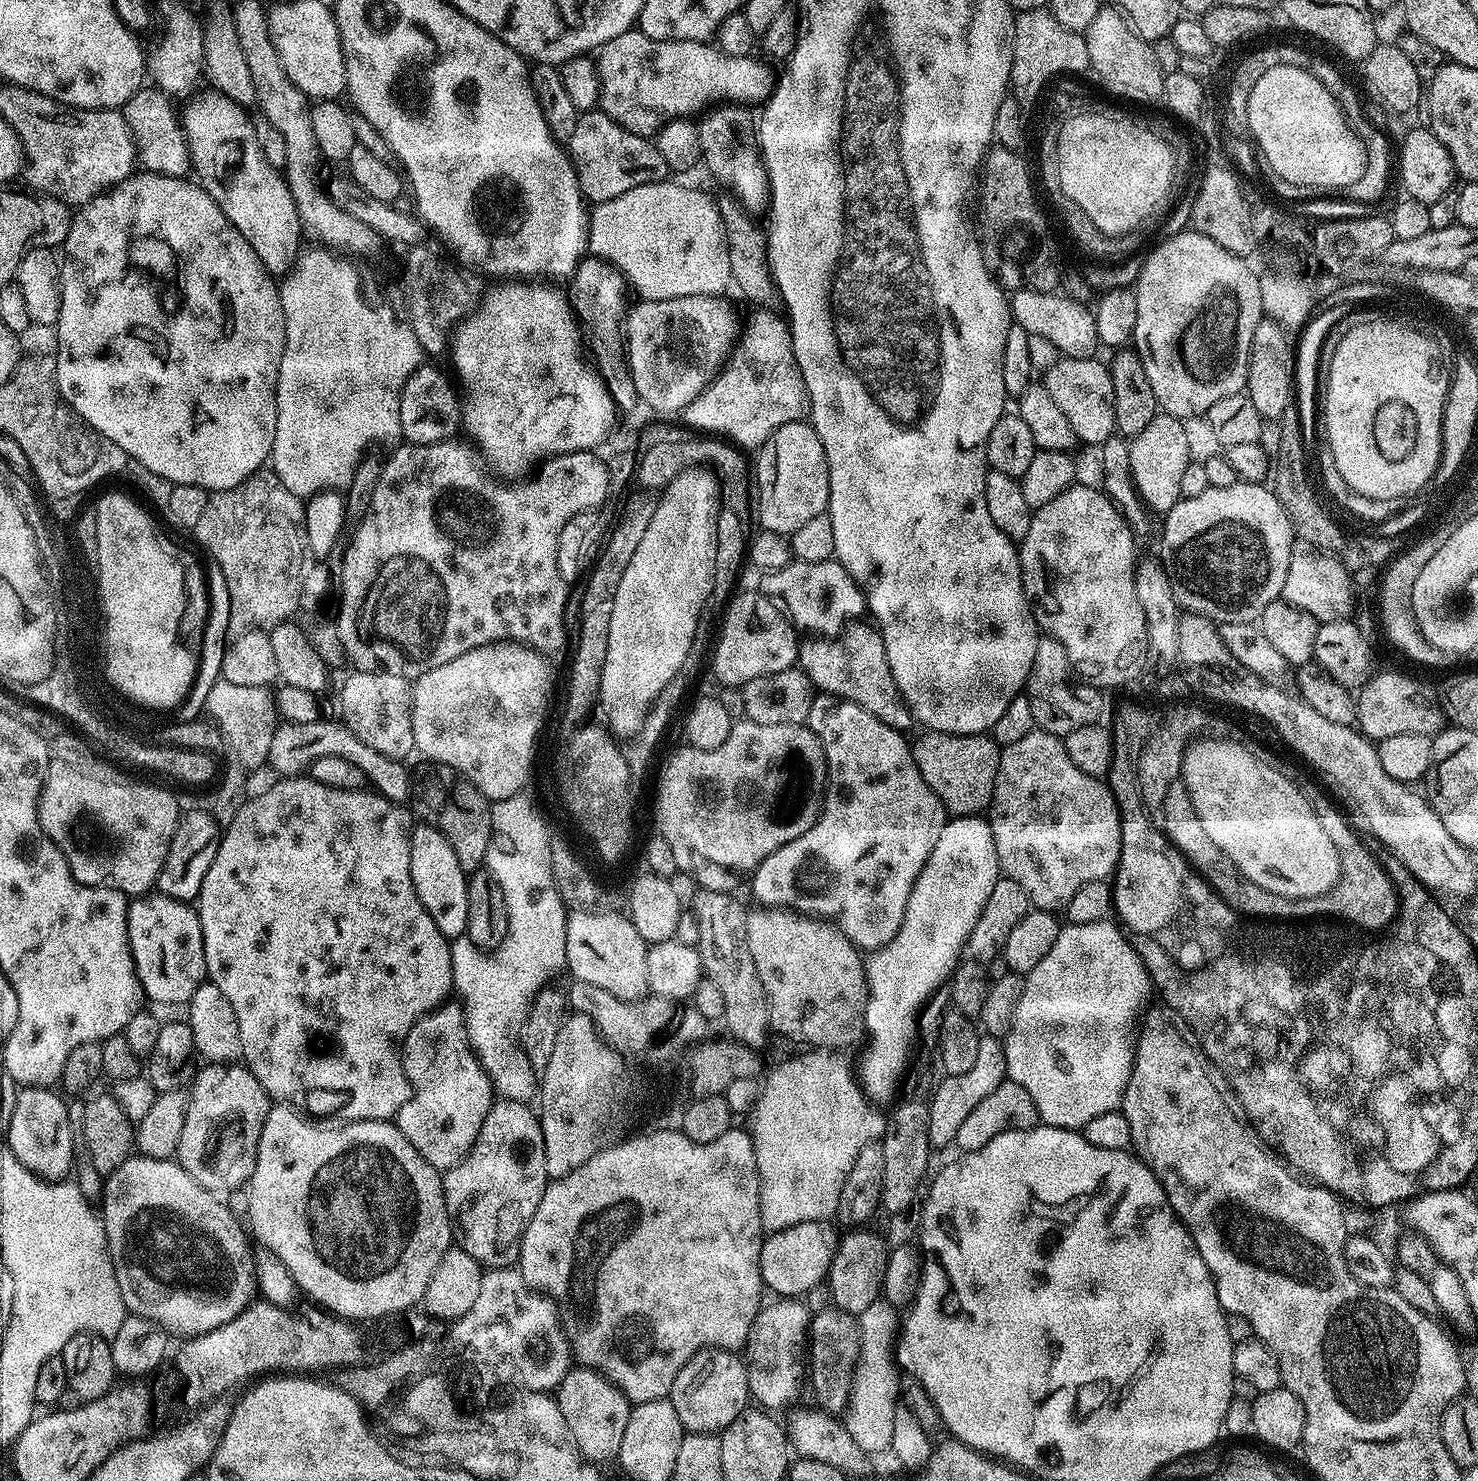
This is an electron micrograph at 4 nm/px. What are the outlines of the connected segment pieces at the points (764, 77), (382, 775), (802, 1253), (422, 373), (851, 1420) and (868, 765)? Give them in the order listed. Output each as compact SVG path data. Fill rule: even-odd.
M629 30L618 34L610 42L598 49L596 69L600 79L599 111L605 112L618 126L639 136L655 137L671 120L695 117L695 112L703 113L713 106L727 102L732 106L763 105L772 95L778 79L777 73L755 55L734 58L726 54L715 43L703 40L655 40L639 30Z
M321 718L314 722L298 722L289 724L287 722L277 723L274 730L274 738L270 738L270 754L268 764L274 771L280 772L281 777L296 778L307 773L314 762L320 758L346 758L362 770L365 781L380 795L388 800L404 802L410 796L410 776L403 767L401 761L394 758L386 758L384 754L378 754L378 750L370 750L358 734L354 734L339 719L327 720Z
M811 1220L802 1222L798 1226L784 1228L781 1232L771 1233L765 1239L760 1255L760 1279L763 1287L768 1288L780 1298L800 1298L803 1292L808 1292L811 1288L816 1288L825 1283L828 1279L828 1271L834 1262L836 1251L840 1245L841 1233L836 1232L837 1225L826 1220Z
M431 363L421 364L410 378L406 378L406 386L402 386L400 435L410 444L441 444L444 440L452 440L455 432L459 433L462 428L461 397L453 381L448 381Z
M875 1300L860 1313L860 1356L852 1376L852 1395L847 1399L844 1423L852 1439L867 1454L891 1449L891 1432L894 1427L894 1410L900 1398L901 1369L894 1355L898 1343L898 1329L902 1320L898 1309L887 1300Z
M813 695L806 727L822 742L822 750L826 754L828 763L828 783L820 816L814 822L814 826L810 826L810 830L806 830L806 834L794 838L794 842L786 842L786 846L774 850L774 854L770 854L757 865L756 871L750 877L752 892L760 899L757 901L761 905L791 908L810 916L833 921L836 927L842 930L842 934L846 934L846 938L850 938L850 942L857 948L875 950L891 942L902 926L902 918L906 914L906 902L910 898L914 882L918 878L922 866L926 866L926 858L930 858L930 850L934 850L938 836L944 829L946 823L944 804L938 798L938 794L934 794L934 790L930 790L930 786L926 786L926 778L922 778L922 774L918 774L918 766L912 757L912 744L909 741L904 741L905 733L886 726L886 722L878 722L878 718L874 718L874 714L866 714L866 710L862 710L862 706L854 706L854 702L839 700L836 696Z

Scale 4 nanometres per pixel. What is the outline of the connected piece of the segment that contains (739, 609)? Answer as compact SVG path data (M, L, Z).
M759 590L733 595L729 599L724 612L724 625L719 625L720 641L715 641L716 653L712 656L712 672L724 686L743 686L754 678L762 678L766 674L778 674L778 670L786 670L797 663L800 655L801 641L796 640L797 629L782 611L781 605L770 596Z

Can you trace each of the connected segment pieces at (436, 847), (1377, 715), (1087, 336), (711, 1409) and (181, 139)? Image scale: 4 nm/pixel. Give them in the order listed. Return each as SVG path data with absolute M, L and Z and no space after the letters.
M423 822L412 829L410 838L410 878L418 894L418 902L426 906L426 914L434 918L434 926L449 941L461 939L468 931L468 876L454 855L450 842L438 830Z
M1378 672L1364 683L1355 697L1356 724L1369 740L1379 742L1394 738L1394 734L1433 737L1445 727L1446 717L1437 693L1435 696L1412 676L1403 676L1400 672Z
M1033 288L1017 289L1010 298L1013 321L1029 335L1049 338L1066 358L1093 359L1100 348L1095 313L1080 302L1058 292L1040 292Z
M703 1348L686 1362L686 1366L682 1366L682 1370L678 1370L670 1399L685 1433L719 1434L749 1407L748 1369L745 1361L736 1356L739 1355L727 1348Z
M145 86L136 91L124 103L123 113L126 126L136 147L136 158L141 169L161 172L167 176L187 177L190 172L188 140L184 137L181 117L172 109L169 93L155 86Z

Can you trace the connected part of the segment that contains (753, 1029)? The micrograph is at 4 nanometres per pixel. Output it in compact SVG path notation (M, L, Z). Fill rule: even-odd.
M700 888L690 904L690 910L698 922L698 942L705 977L718 986L726 1002L723 1027L729 1028L731 1039L748 1048L763 1049L764 1039L770 1036L768 1023L768 999L762 990L762 978L754 970L754 958L750 958L750 942L746 938L746 908L743 908L730 892Z

